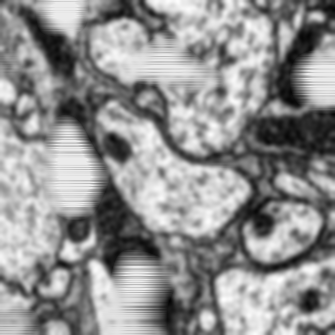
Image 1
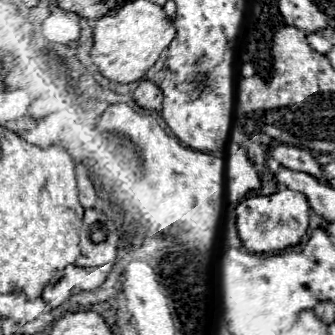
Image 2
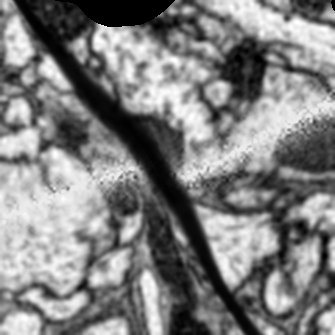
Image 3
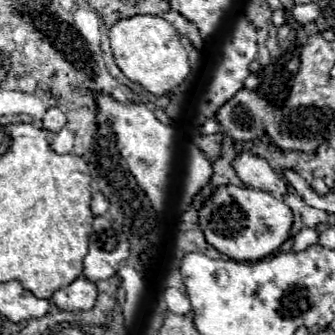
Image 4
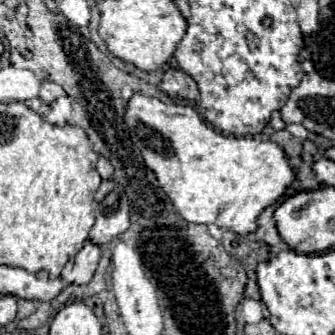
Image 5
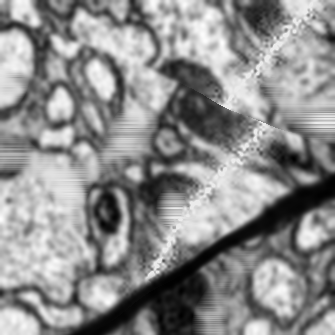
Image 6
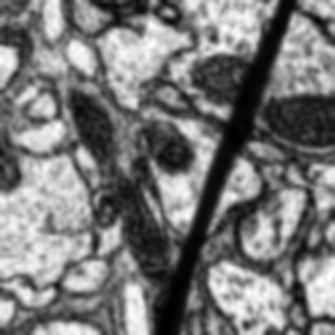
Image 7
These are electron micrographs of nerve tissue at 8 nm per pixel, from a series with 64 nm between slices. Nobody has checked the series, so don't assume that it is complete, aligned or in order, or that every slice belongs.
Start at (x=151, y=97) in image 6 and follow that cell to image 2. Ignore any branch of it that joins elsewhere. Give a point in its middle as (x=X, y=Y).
(x=132, y=42)

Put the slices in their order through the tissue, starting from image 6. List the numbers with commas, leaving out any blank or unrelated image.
6, 3, 7, 2, 5, 1, 4

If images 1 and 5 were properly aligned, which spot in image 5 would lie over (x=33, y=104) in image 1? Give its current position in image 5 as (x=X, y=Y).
(x=59, y=95)

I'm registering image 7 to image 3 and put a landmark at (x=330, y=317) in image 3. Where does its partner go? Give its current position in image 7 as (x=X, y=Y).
(x=322, y=273)

